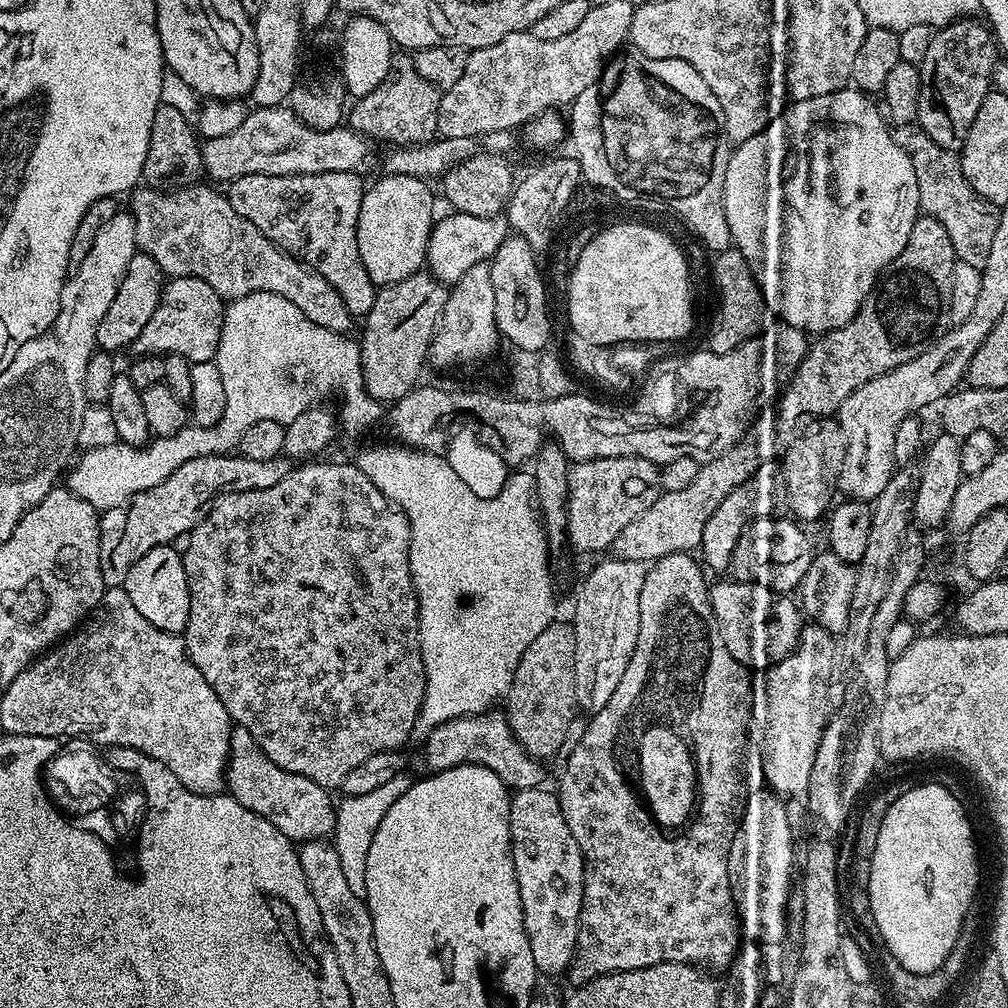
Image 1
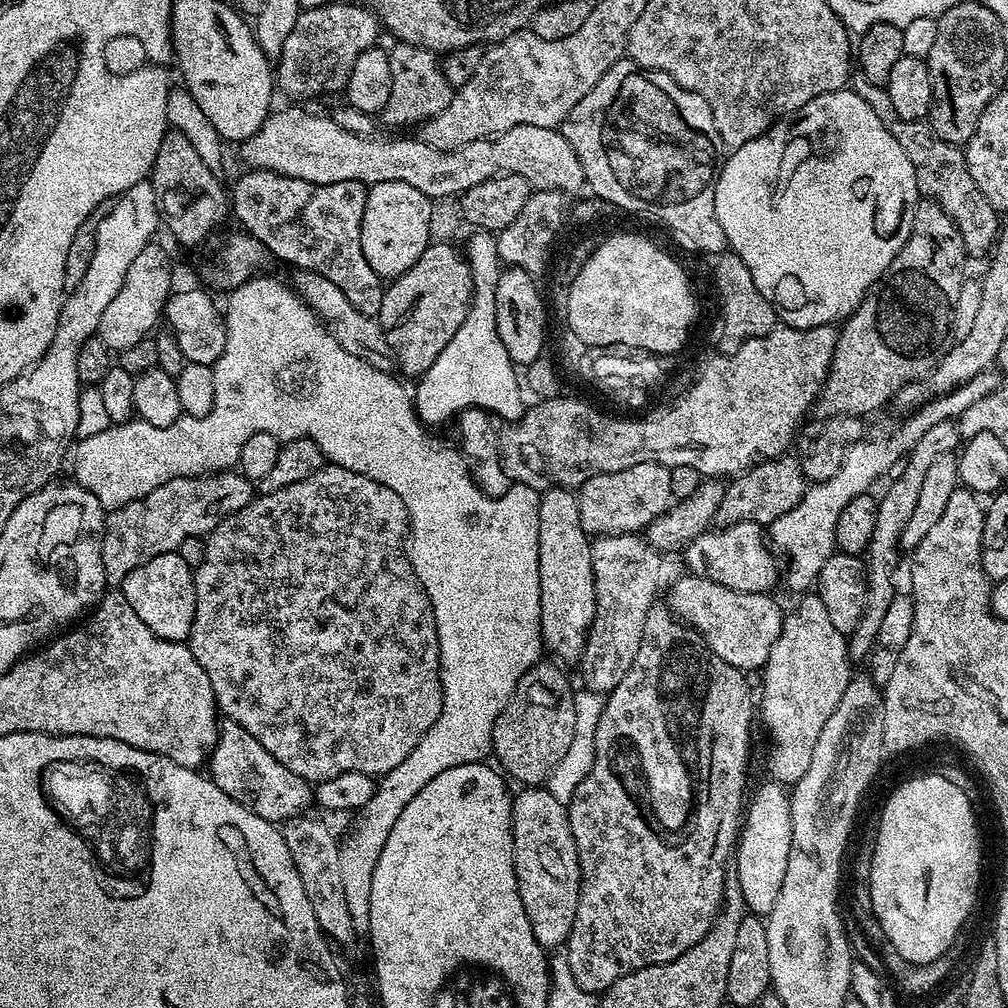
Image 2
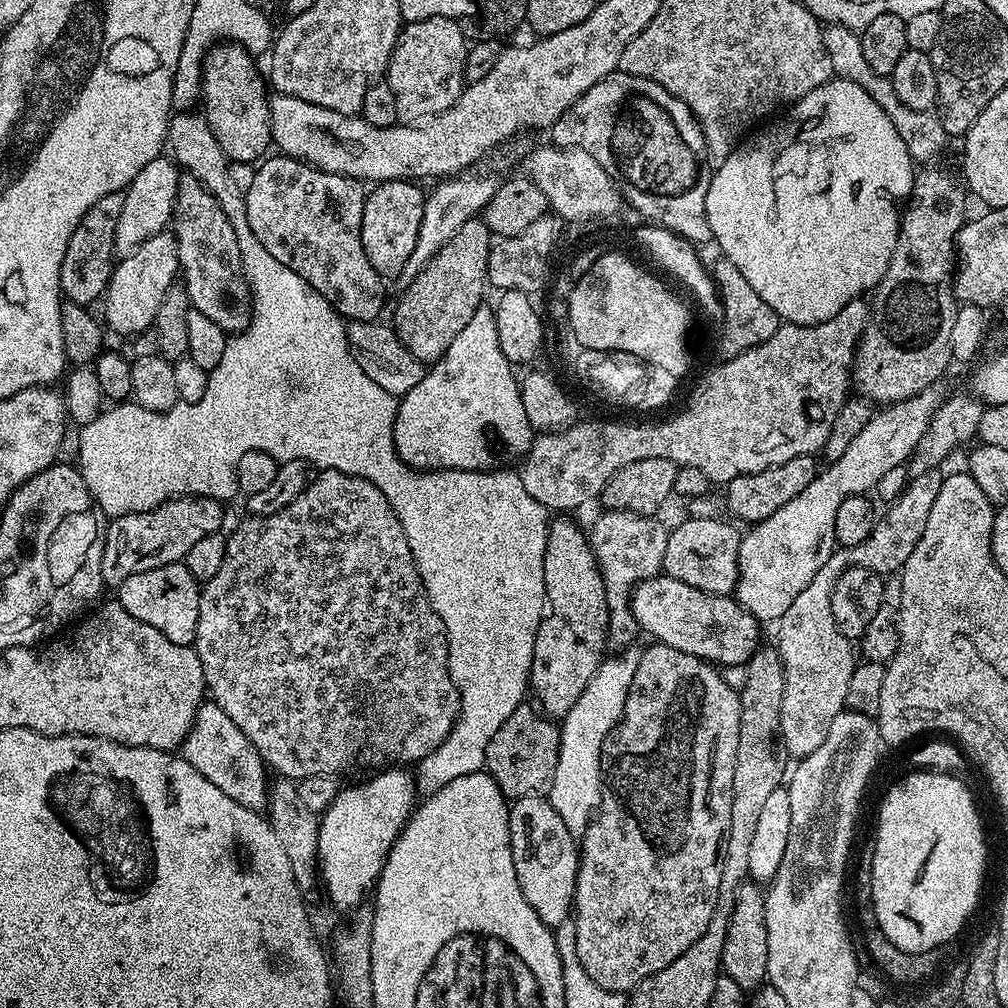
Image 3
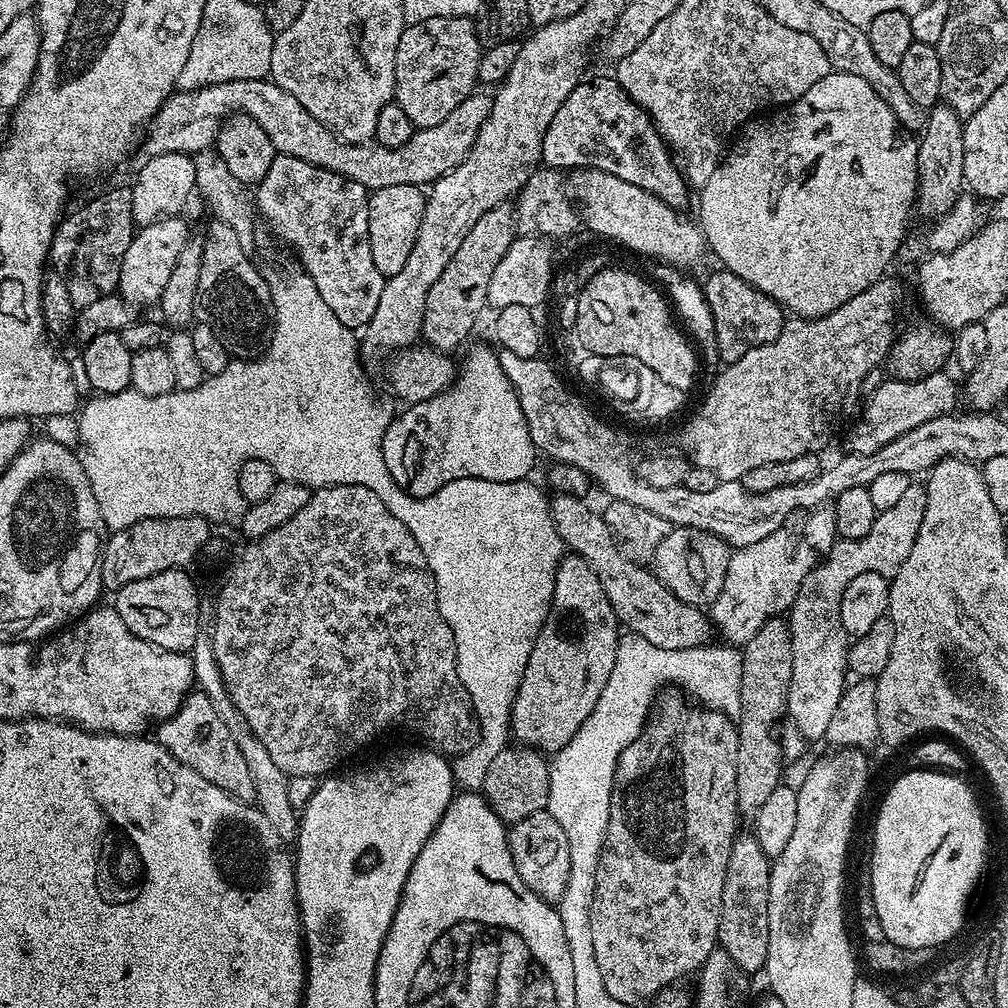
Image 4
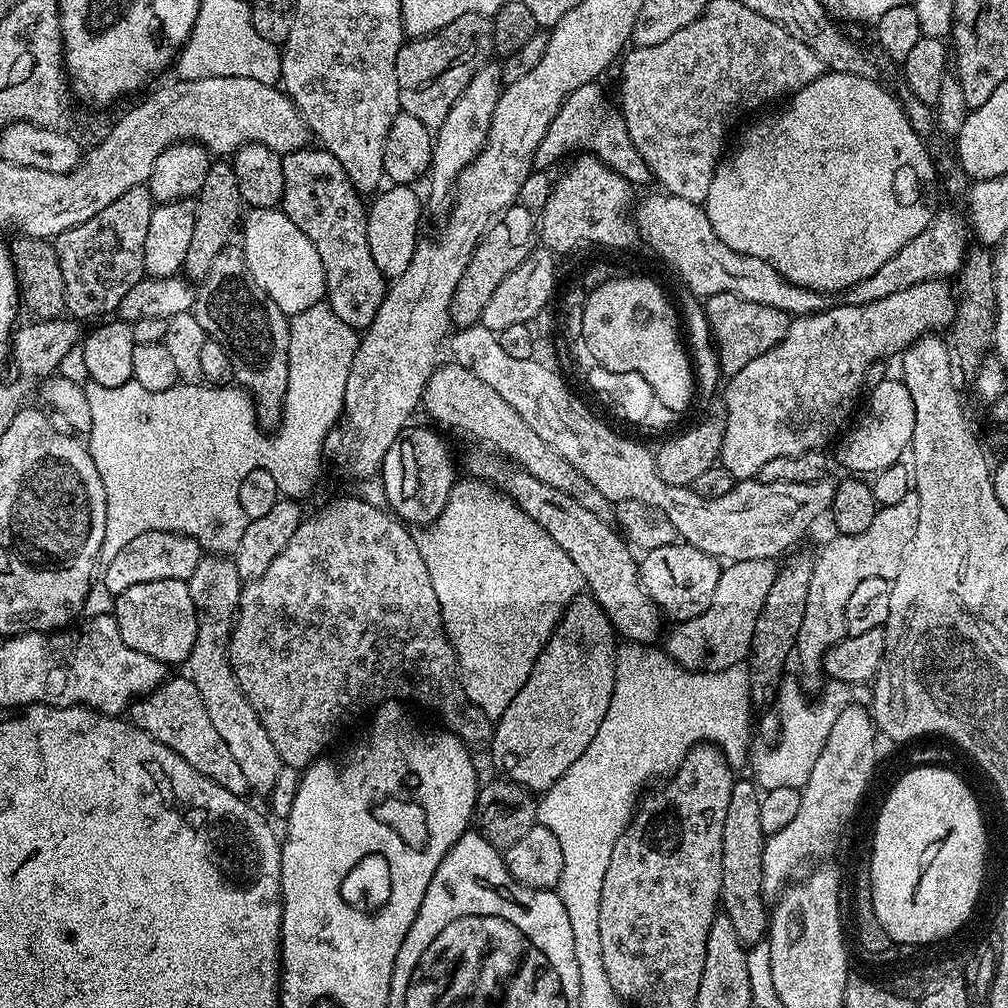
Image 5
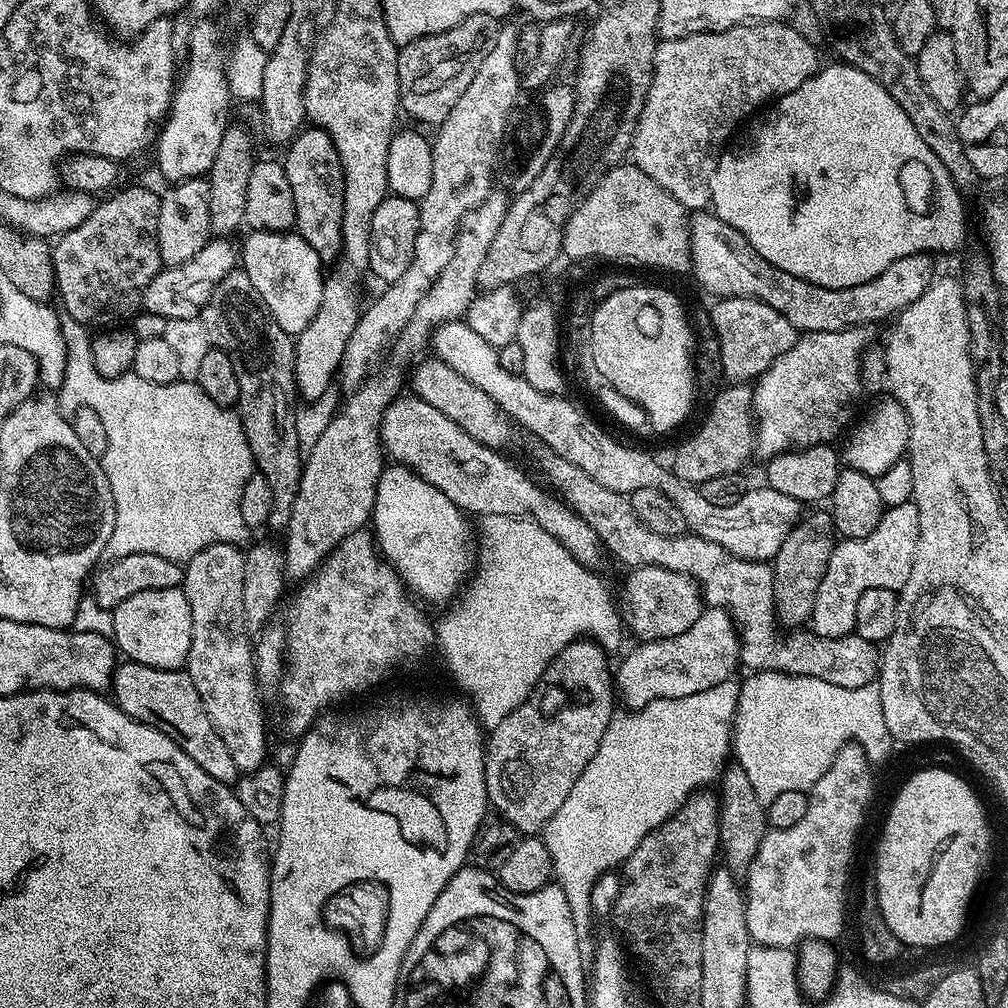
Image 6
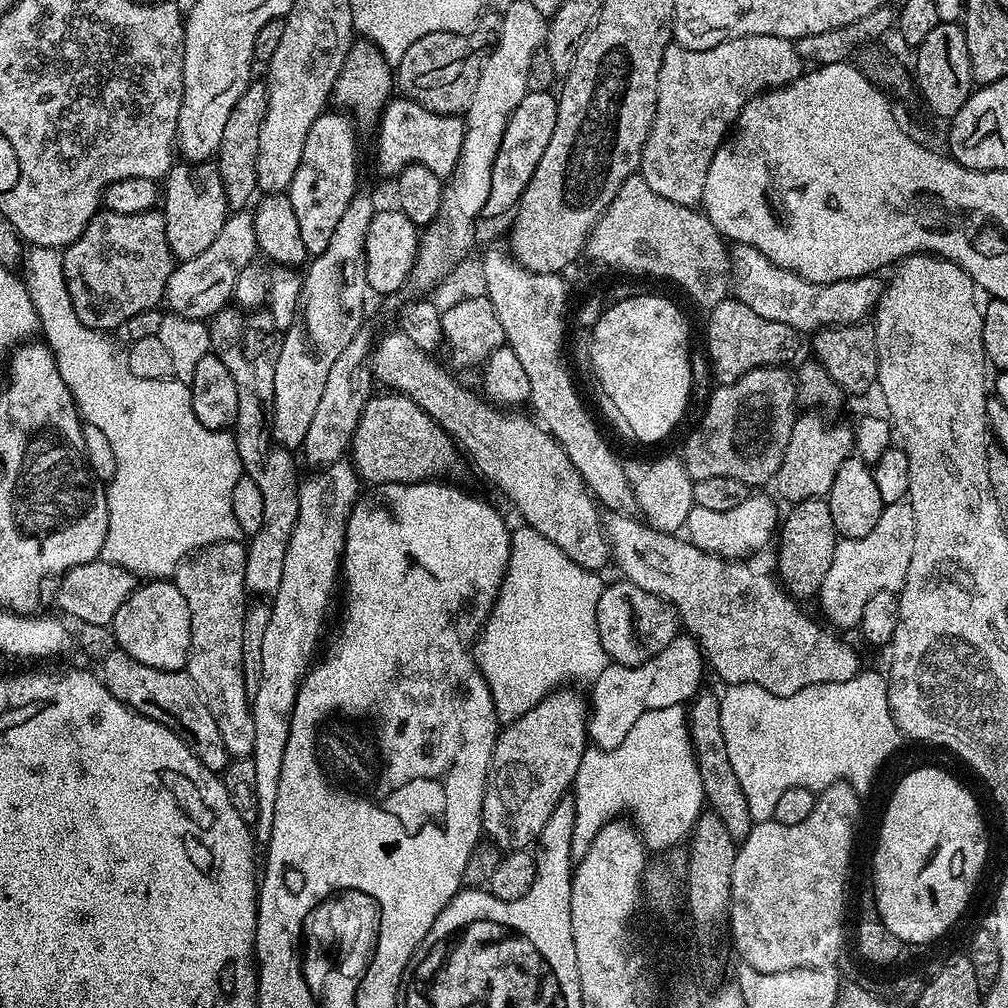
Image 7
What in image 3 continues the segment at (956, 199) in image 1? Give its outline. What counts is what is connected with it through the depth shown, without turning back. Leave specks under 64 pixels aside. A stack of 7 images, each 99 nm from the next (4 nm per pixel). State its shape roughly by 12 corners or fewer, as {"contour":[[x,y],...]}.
{"contour":[[824,28],[833,73],[862,86],[894,122],[913,161],[949,143],[935,111],[910,110],[862,54],[860,32]]}

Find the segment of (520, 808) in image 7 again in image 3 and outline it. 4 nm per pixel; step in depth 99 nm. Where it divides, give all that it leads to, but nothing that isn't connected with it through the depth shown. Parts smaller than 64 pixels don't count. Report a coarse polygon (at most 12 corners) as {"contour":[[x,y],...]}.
{"contour":[[548,525],[546,611],[528,675],[562,718],[606,659],[606,586],[588,532]]}

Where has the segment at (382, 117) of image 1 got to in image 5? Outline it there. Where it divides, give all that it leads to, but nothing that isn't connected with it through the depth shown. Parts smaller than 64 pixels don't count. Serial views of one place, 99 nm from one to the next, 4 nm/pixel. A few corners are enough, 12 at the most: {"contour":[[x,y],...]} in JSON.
{"contour":[[462,14],[396,59],[402,111],[430,130],[493,55],[492,20]]}

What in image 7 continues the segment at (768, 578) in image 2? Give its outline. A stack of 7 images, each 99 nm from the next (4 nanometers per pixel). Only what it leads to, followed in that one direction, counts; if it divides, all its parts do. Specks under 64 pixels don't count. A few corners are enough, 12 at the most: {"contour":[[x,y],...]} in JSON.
{"contour":[[626,579],[601,587],[598,634],[611,663],[655,660],[676,609]]}

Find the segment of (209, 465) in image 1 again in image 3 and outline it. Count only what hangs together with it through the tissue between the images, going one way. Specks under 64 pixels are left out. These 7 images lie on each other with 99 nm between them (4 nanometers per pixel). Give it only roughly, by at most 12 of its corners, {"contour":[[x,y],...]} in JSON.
{"contour":[[178,496],[109,519],[102,581],[179,564],[225,505]]}

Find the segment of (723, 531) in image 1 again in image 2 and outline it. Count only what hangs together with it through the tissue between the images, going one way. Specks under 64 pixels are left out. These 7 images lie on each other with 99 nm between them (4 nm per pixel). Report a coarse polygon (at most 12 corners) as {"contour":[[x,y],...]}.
{"contour":[[792,454],[761,459],[725,487],[715,523],[771,526],[806,487]]}

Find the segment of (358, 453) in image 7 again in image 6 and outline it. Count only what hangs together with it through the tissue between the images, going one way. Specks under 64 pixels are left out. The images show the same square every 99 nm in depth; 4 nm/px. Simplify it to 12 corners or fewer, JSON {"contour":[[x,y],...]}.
{"contour":[[411,394],[380,423],[389,461],[465,513],[534,521],[599,569],[598,534],[497,449]]}

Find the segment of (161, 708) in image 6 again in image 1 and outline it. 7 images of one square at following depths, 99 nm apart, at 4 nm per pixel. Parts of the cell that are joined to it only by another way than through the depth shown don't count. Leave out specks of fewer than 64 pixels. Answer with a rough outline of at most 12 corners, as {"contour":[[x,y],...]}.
{"contour":[[233,727],[227,795],[290,841],[336,831],[329,789]]}

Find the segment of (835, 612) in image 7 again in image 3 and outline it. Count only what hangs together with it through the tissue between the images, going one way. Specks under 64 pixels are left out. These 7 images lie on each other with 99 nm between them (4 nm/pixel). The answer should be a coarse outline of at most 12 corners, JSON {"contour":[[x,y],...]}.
{"contour":[[940,468],[911,477],[866,542],[836,551],[775,621],[780,739],[814,754],[858,663],[830,594],[847,568],[899,573]]}

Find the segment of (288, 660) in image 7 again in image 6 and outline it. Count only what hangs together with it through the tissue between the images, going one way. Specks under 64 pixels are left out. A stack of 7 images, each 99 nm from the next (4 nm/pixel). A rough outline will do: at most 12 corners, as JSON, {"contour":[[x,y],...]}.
{"contour":[[378,372],[307,449],[282,540],[303,581],[363,529],[382,483],[380,423]]}

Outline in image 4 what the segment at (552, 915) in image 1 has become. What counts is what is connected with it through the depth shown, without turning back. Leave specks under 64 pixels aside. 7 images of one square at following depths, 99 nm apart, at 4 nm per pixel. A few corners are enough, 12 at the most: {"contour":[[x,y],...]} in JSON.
{"contour":[[547,810],[508,828],[518,878],[547,904],[570,878],[570,842]]}

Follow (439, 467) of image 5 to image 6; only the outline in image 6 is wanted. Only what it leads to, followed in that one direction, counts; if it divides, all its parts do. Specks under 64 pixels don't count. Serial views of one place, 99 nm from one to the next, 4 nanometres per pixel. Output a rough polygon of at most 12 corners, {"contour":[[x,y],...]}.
{"contour":[[382,482],[376,547],[447,605],[473,571],[469,517],[434,486]]}

